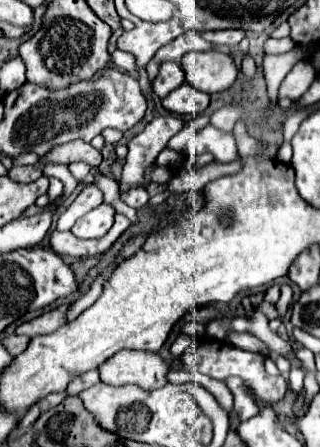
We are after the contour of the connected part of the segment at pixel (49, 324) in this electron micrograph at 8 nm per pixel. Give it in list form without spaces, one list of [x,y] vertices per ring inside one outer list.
[[[58,307],[54,311],[48,311],[28,323],[22,323],[20,327],[16,327],[18,335],[28,335],[28,337],[38,337],[38,335],[46,335],[46,333],[54,333],[54,329],[58,329],[60,325],[64,325],[64,317],[66,317],[68,307]]]

